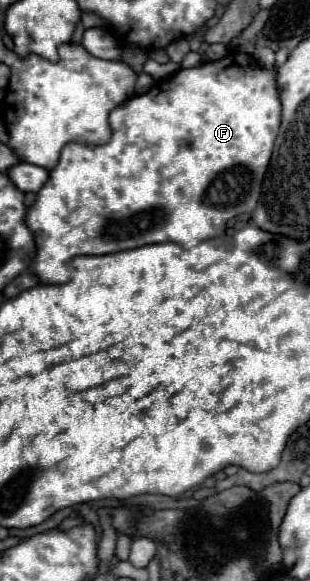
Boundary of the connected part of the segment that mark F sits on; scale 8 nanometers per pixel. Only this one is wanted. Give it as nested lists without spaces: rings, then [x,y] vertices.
[[[231,48],[227,52],[227,56],[223,56],[219,60],[203,62],[201,66],[195,66],[195,68],[181,68],[175,76],[159,82],[156,88],[152,88],[147,94],[129,98],[123,106],[117,106],[109,116],[113,116],[113,138],[101,146],[87,146],[87,144],[69,142],[61,152],[59,164],[51,170],[49,180],[39,190],[35,204],[27,210],[25,222],[31,228],[33,236],[37,238],[37,254],[33,260],[33,272],[45,284],[67,282],[71,278],[71,264],[69,262],[75,256],[113,254],[113,252],[131,250],[131,248],[139,248],[145,244],[157,244],[157,242],[175,242],[181,248],[189,250],[189,248],[193,248],[205,240],[217,238],[217,234],[225,232],[227,222],[233,220],[233,216],[237,218],[239,214],[251,214],[257,206],[259,196],[261,196],[261,182],[265,178],[265,172],[267,172],[267,166],[269,166],[269,160],[273,154],[273,144],[275,144],[279,124],[281,124],[277,70],[275,68],[263,68],[255,62],[253,56]]]

